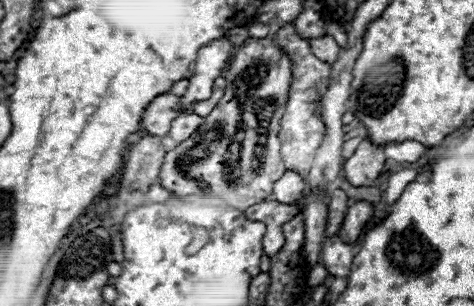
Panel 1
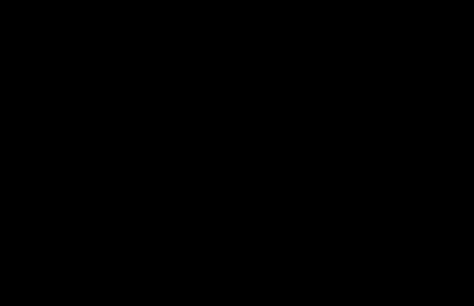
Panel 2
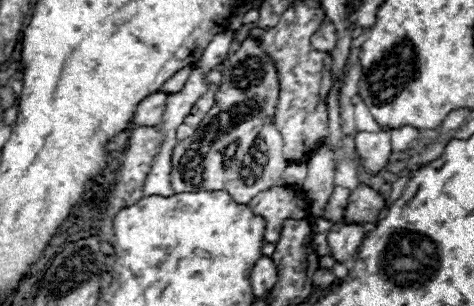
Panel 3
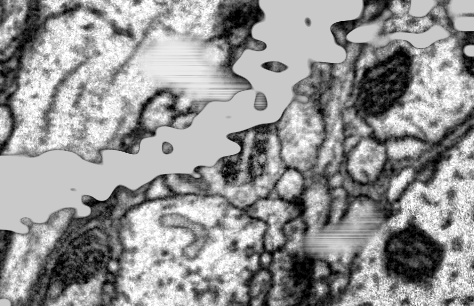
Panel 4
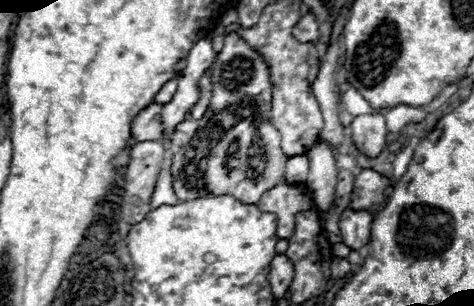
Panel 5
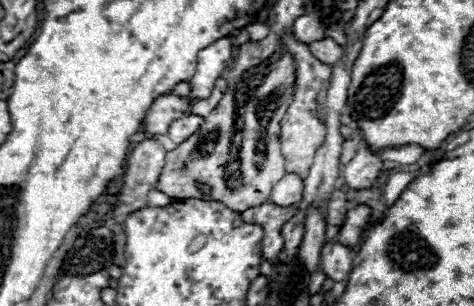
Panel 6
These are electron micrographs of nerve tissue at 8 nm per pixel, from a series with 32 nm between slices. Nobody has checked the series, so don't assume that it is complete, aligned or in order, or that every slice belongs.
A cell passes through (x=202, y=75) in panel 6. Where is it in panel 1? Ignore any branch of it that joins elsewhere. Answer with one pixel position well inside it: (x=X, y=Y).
(x=211, y=61)

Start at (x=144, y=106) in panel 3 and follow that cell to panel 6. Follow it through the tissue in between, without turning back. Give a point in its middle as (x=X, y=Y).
(x=170, y=108)

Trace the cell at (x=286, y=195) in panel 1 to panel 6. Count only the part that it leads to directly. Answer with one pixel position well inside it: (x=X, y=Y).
(x=287, y=193)

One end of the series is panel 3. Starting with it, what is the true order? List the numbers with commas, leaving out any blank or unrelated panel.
3, 5, 4, 1, 6

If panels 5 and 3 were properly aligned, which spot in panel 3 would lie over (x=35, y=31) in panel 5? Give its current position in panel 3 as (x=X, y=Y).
(x=55, y=3)

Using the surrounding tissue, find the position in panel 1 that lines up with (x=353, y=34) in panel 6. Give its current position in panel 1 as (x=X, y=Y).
(x=353, y=34)

